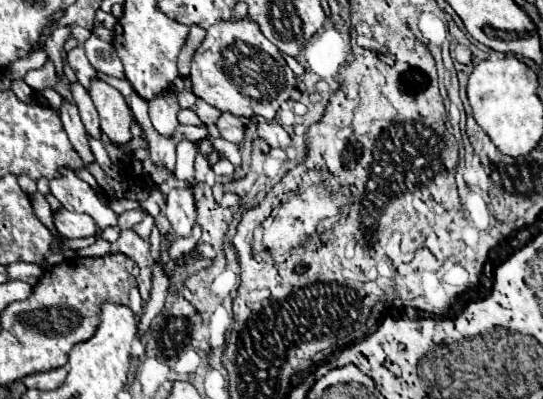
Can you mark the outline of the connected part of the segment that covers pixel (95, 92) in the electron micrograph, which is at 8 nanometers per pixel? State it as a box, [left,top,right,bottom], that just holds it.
[88,79,132,143]

